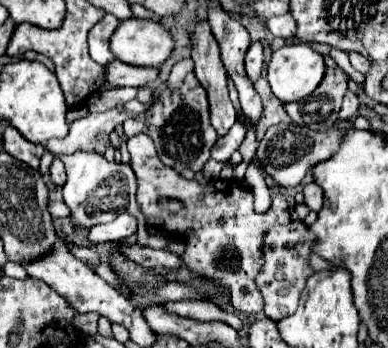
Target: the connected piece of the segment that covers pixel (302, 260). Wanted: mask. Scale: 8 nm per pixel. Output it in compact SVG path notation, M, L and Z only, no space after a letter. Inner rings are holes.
M289 222L285 226L273 226L265 232L263 246L261 246L265 264L259 270L259 276L255 278L255 282L259 292L263 294L263 300L265 300L263 312L267 318L277 322L295 312L307 280L315 274L309 266L313 240L315 236L313 232L309 232L309 226L305 222Z

